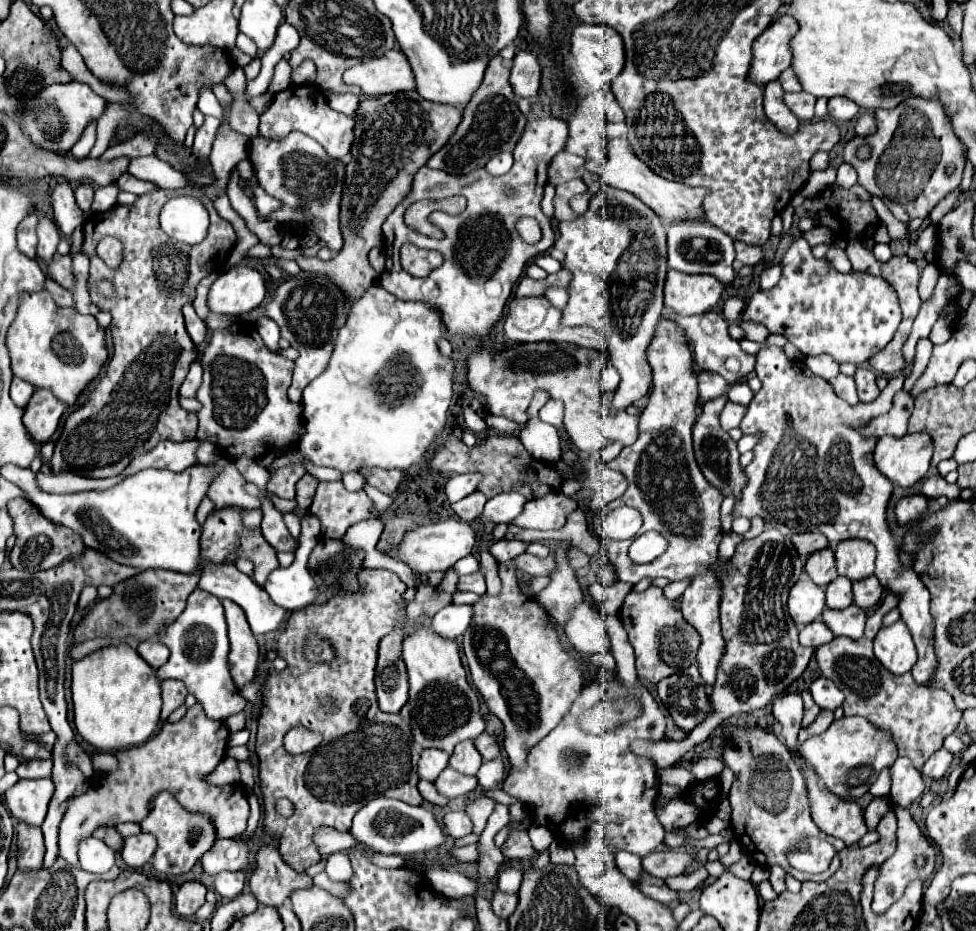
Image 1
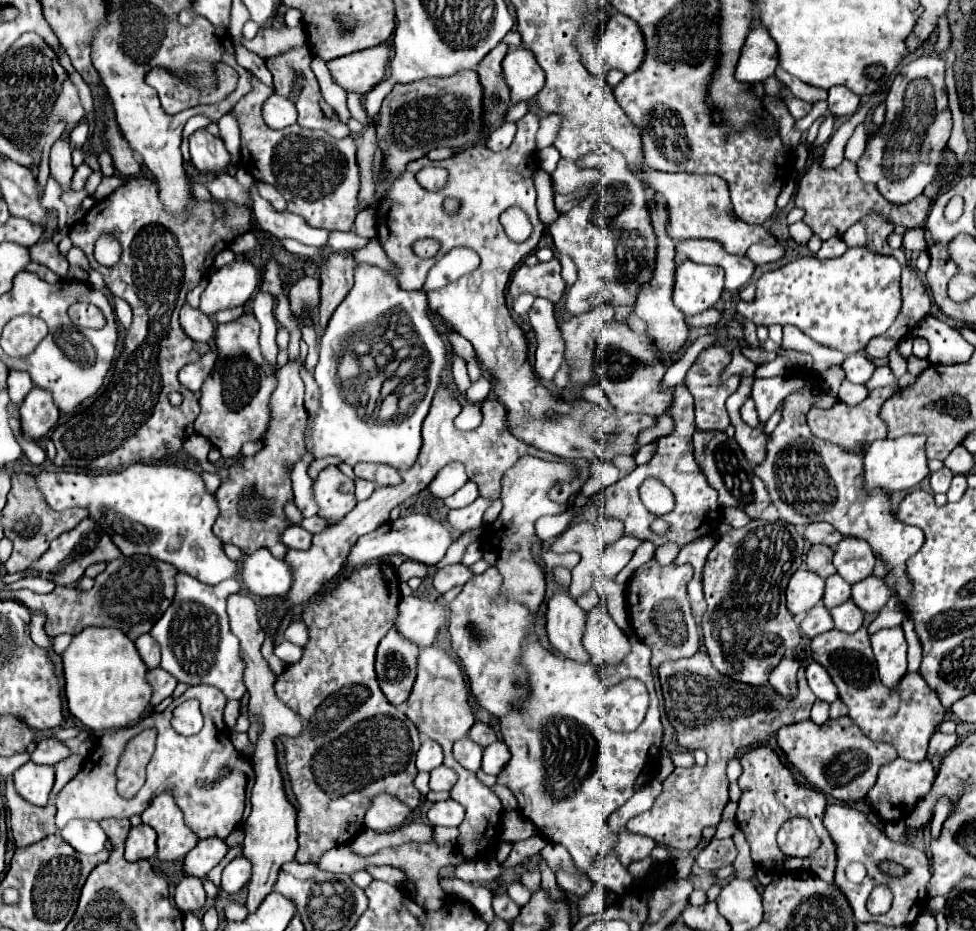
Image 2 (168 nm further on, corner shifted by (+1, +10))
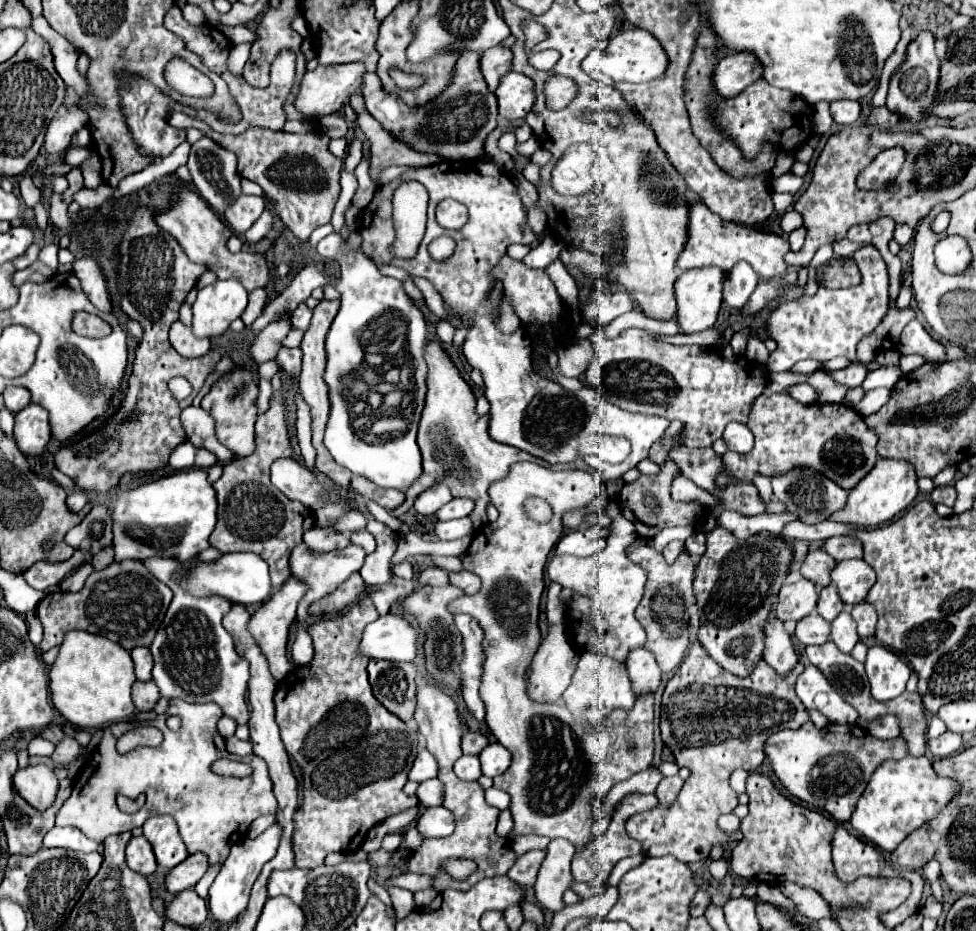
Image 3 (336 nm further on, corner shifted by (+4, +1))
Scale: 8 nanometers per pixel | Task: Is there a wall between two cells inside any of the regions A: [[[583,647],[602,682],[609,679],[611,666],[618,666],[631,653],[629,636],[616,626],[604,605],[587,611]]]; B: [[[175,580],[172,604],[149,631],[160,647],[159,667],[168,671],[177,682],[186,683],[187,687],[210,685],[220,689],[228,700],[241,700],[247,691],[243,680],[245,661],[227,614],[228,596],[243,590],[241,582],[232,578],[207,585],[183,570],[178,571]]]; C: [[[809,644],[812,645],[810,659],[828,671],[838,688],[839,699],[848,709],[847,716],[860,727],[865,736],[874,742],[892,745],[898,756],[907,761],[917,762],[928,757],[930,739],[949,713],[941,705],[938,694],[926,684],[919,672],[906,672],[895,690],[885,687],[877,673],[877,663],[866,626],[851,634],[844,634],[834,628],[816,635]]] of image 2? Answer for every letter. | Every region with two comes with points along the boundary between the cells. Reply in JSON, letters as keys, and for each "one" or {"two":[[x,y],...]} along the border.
{"A":"one","B":"one","C":"one"}

